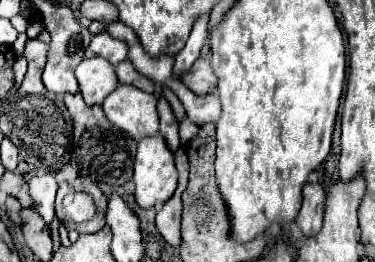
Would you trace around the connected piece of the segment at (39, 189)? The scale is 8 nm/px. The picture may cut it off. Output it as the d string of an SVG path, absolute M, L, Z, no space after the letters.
M51 174L33 176L29 180L31 198L35 200L37 212L43 216L47 224L55 220L55 194L57 194L57 180Z

